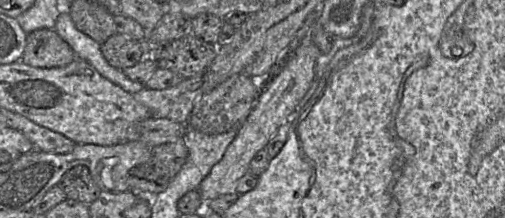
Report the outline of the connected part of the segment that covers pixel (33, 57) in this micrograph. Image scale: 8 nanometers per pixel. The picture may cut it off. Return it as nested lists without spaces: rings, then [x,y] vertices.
[[[38,29],[26,37],[21,61],[37,68],[65,67],[77,58],[72,48],[54,29]]]

